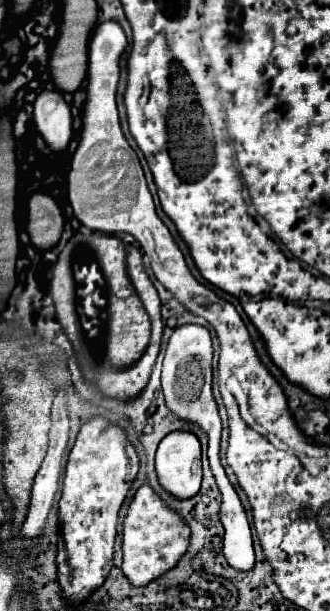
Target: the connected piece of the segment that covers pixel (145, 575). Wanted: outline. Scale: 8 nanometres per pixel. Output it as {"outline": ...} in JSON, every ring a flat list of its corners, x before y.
{"outline":[[149,485,139,487,123,523,123,573,131,585,143,587,173,569,185,555,189,541,191,529,185,519,181,519,177,511,169,509]]}

